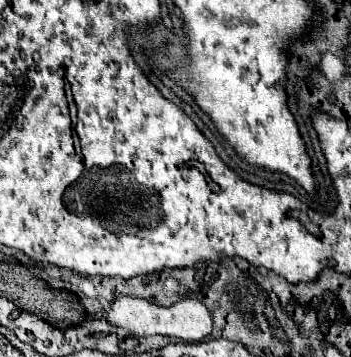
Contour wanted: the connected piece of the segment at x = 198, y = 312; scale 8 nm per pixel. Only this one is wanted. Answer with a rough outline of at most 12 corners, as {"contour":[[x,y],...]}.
{"contour":[[117,297],[105,313],[139,337],[173,335],[201,341],[209,309],[195,299],[161,307]]}

